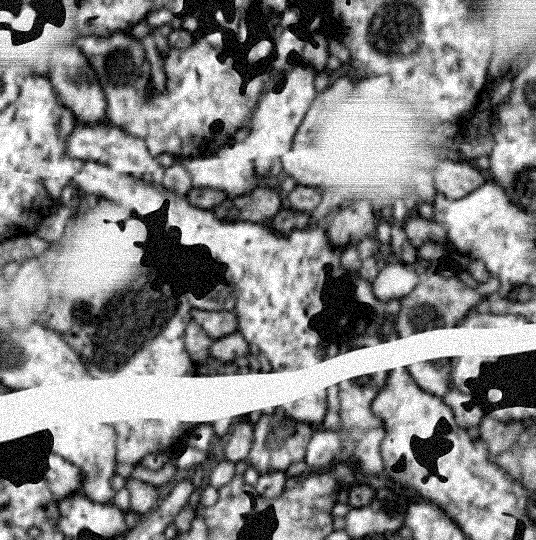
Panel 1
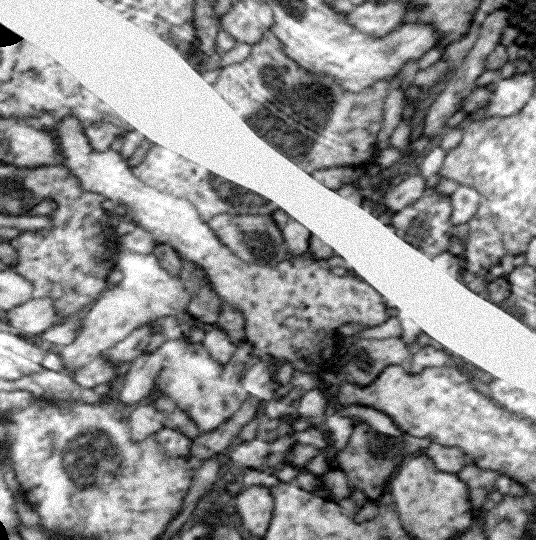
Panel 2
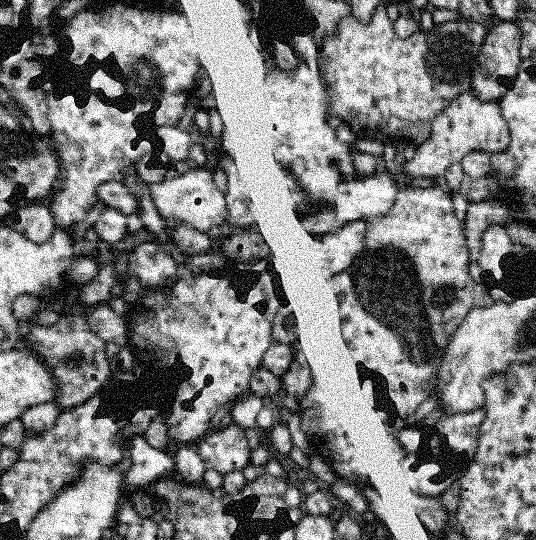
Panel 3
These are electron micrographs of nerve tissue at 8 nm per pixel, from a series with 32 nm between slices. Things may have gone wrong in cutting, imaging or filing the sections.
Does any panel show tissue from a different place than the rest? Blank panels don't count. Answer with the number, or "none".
none

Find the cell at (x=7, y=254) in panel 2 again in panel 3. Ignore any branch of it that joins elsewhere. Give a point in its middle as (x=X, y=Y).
(x=405, y=28)

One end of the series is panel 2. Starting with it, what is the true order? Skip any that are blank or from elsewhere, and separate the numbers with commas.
2, 1, 3

